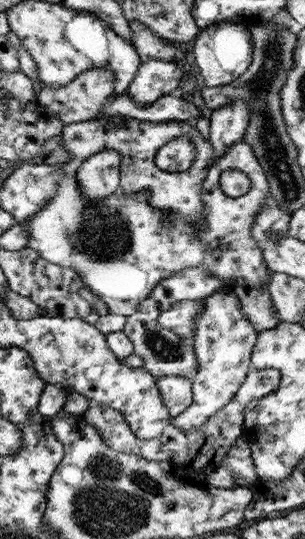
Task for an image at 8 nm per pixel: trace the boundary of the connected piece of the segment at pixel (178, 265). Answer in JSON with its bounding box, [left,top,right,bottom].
[24,140,282,332]

